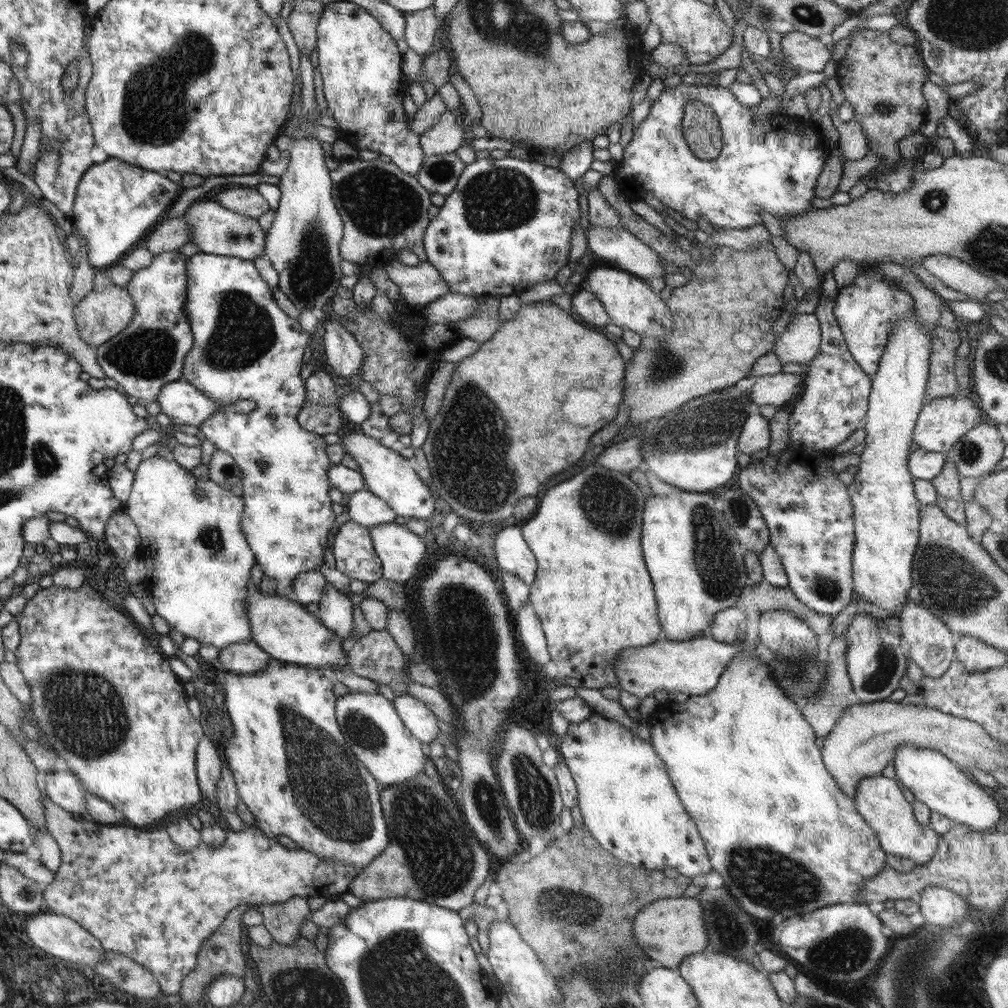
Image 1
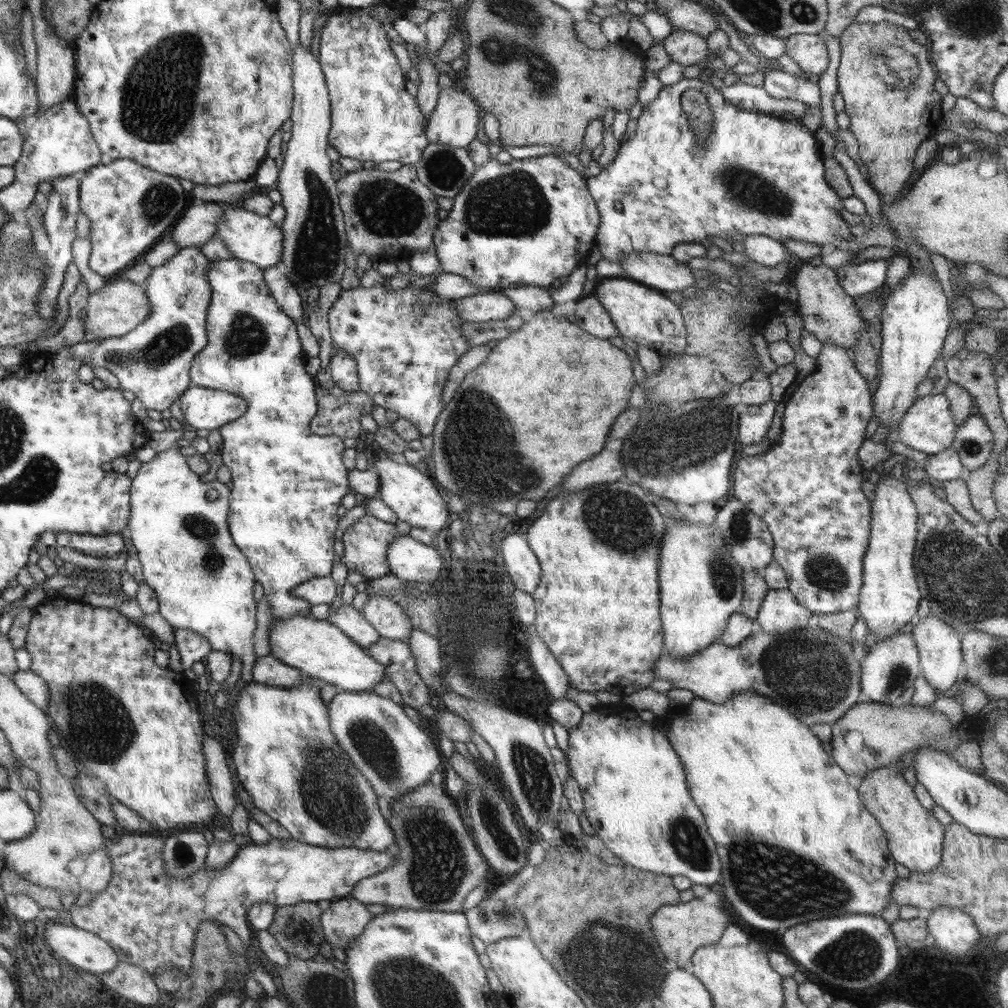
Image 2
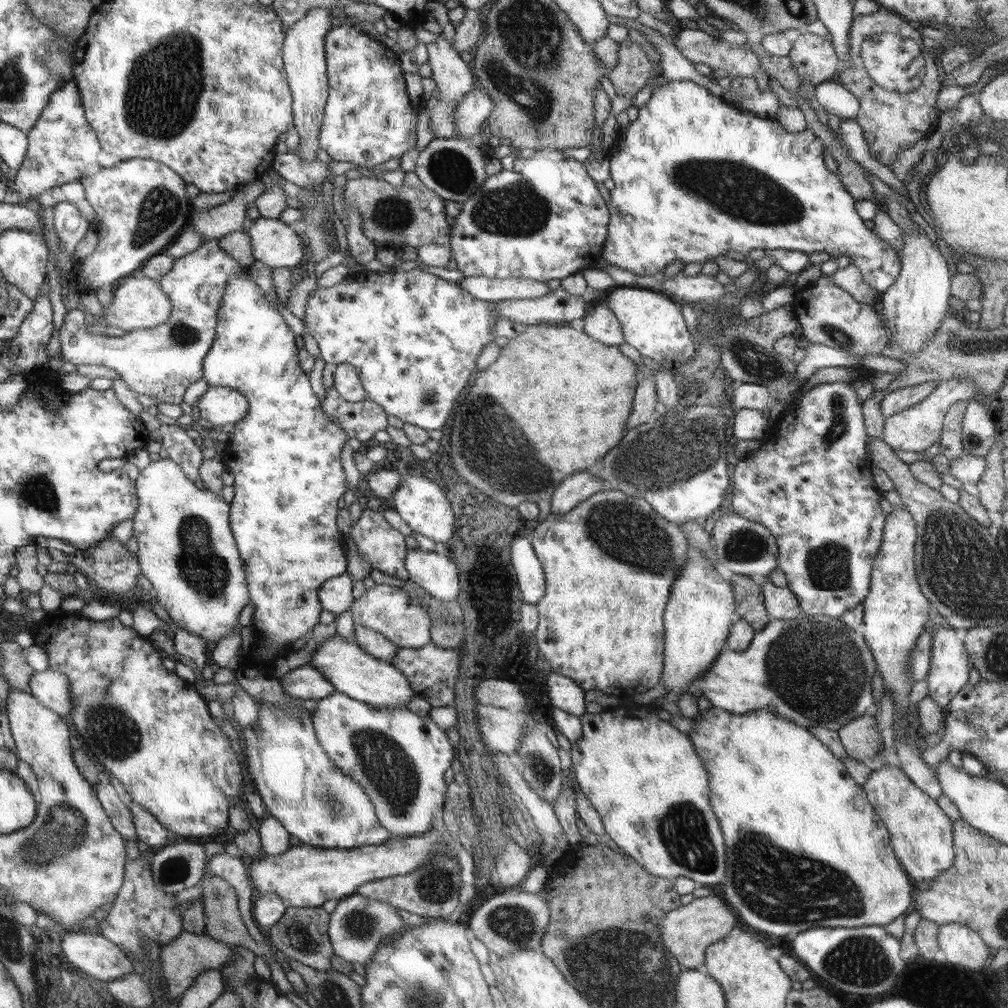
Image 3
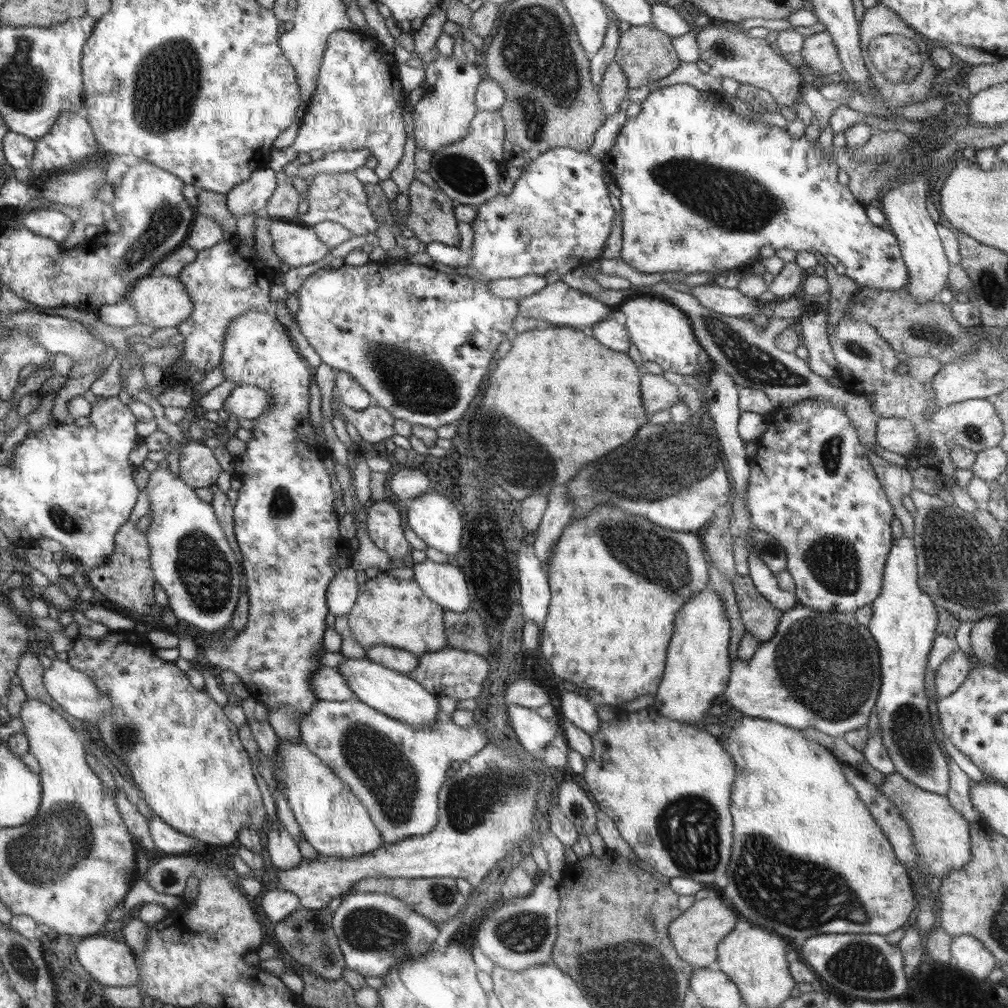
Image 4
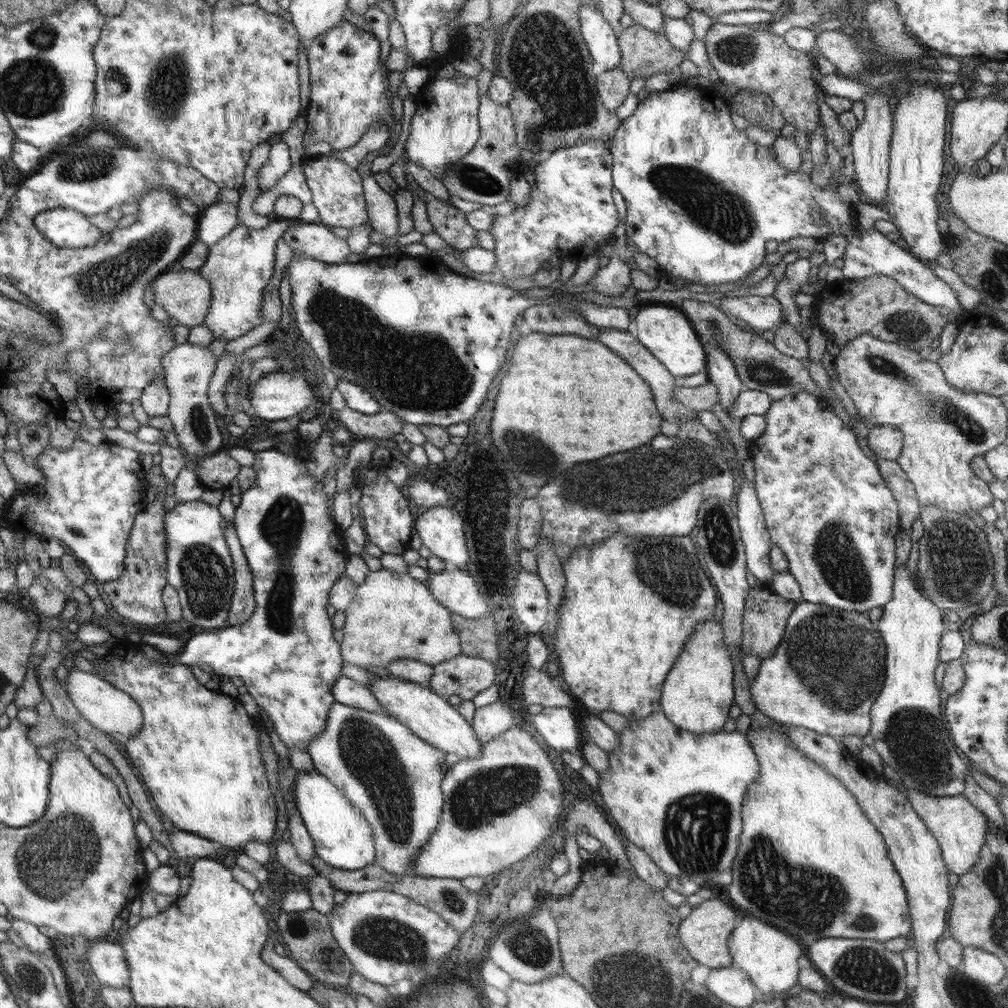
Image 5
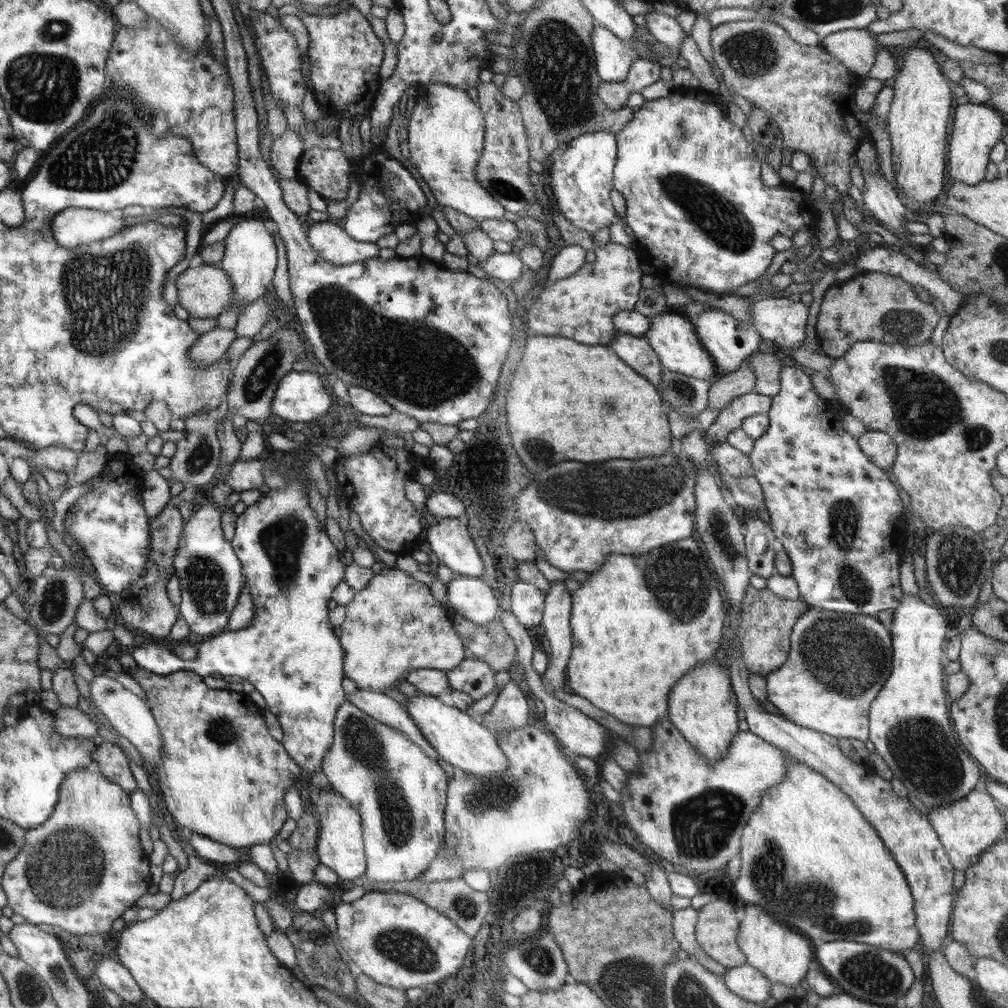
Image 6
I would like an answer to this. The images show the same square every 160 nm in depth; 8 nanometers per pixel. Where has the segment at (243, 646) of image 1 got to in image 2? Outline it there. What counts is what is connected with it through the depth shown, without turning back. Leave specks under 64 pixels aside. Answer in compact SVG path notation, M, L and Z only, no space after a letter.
M272 655L258 656L252 670L254 681L273 687L297 687L301 683L302 674Z

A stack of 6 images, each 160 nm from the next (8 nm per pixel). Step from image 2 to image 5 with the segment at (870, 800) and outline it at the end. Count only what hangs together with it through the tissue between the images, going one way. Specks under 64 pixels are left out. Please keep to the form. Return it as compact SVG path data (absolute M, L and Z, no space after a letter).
M904 784L904 792L912 808L936 837L948 871L956 875L970 872L979 859L980 849L989 830L984 814L975 808L963 794L953 797L930 796L906 784Z

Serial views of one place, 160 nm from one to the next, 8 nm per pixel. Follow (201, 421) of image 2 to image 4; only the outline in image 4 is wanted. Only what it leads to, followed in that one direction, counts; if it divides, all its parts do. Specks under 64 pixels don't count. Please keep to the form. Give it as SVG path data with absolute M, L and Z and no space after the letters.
M243 384L230 392L223 409L239 419L256 420L262 413L265 413L271 403L269 402L271 398L266 391L260 388L251 384Z

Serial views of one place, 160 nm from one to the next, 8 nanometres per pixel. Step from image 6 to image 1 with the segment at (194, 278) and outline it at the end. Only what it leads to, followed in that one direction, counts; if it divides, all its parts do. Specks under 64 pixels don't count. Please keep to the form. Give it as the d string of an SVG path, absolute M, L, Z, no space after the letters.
M97 269L92 290L78 303L76 308L77 329L81 338L90 346L100 347L120 333L133 320L136 306L133 297L125 287L113 283L101 269Z

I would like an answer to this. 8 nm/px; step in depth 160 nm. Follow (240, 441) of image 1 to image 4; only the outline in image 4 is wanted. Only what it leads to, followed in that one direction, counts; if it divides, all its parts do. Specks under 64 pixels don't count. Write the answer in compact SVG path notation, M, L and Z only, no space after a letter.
M247 310L226 329L225 345L219 362L224 380L238 386L251 384L266 391L272 398L265 413L255 420L251 429L252 438L246 442L246 451L233 457L234 474L241 482L233 508L233 527L241 552L241 568L244 570L250 602L248 623L233 640L223 642L220 639L208 647L207 644L200 647L200 654L205 656L210 666L235 672L251 695L267 708L282 705L294 707L299 720L312 710L318 700L309 685L309 676L318 668L324 668L318 658L319 651L326 650L322 646L322 634L326 630L324 618L328 616L326 590L329 588L326 586L330 585L342 568L348 567L350 560L350 554L338 554L342 548L348 548L348 540L338 532L332 476L324 466L324 456L328 451L320 446L316 438L316 426L312 424L308 412L310 368L306 361L294 350L292 340L286 336L282 323L276 319L273 311Z

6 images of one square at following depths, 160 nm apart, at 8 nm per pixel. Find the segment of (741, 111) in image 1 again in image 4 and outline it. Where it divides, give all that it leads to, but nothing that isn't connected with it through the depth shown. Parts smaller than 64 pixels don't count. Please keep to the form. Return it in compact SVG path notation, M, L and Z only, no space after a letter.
M673 84L667 87L658 87L644 99L642 111L635 118L626 120L624 127L620 129L618 137L614 139L614 145L609 155L601 161L603 167L614 184L621 191L620 202L622 206L622 250L620 259L642 272L642 274L654 274L654 272L683 272L696 274L707 272L712 275L722 274L727 270L738 269L746 264L753 264L760 257L762 247L771 246L776 251L779 249L793 250L794 252L820 252L822 255L835 256L846 267L845 275L852 278L859 287L879 288L880 290L900 290L907 285L908 269L902 259L899 243L894 233L876 226L867 217L865 204L861 203L852 192L838 182L839 166L831 160L826 160L824 150L820 150L818 141L812 142L806 136L792 138L787 130L778 126L766 126L761 121L750 122L733 111L727 98L716 91L698 90L690 84Z

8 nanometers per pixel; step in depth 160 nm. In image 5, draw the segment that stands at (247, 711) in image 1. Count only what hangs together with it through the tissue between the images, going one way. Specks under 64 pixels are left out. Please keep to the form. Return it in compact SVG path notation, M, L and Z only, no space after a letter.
M315 768L299 771L294 780L293 794L318 858L333 868L348 872L375 864L376 849L370 823L326 775Z

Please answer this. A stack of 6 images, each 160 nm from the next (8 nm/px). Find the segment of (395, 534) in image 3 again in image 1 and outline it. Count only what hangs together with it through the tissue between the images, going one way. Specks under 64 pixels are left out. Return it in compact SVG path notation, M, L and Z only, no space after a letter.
M350 520L339 525L331 549L336 568L350 579L373 583L383 578L384 567L374 550L369 527Z

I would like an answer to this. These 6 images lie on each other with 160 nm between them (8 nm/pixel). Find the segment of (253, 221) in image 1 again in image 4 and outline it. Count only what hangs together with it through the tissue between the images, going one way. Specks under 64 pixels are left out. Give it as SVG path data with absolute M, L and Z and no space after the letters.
M273 219L269 230L276 257L282 263L297 266L308 266L330 254L326 243L317 237L316 230L306 225Z

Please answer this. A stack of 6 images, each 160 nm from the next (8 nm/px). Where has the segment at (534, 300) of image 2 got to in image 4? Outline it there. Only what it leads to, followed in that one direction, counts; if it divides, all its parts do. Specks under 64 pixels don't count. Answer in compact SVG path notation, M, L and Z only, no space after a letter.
M531 274L520 278L503 278L487 282L489 291L496 294L498 298L519 298L532 296L540 292L546 286L544 276Z

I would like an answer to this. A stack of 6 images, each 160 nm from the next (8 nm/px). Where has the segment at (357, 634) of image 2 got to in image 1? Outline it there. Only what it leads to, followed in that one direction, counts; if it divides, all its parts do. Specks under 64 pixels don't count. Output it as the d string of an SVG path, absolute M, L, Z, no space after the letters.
M332 585L318 602L321 622L341 639L352 636L354 632L354 597L342 594Z

